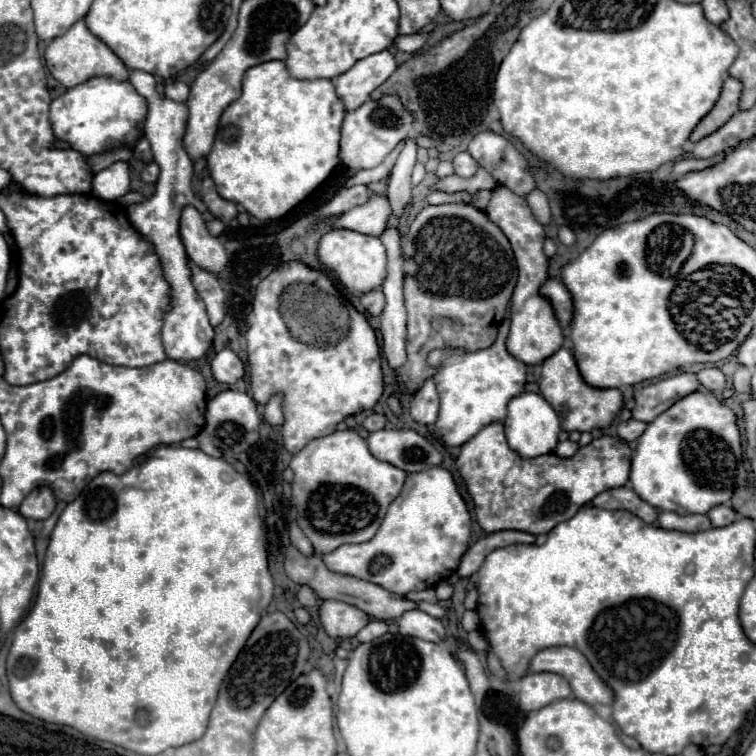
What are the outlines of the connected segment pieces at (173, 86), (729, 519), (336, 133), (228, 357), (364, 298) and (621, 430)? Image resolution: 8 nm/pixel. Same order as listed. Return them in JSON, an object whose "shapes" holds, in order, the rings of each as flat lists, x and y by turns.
{"shapes":[[[168,82,164,86,164,94,176,102,184,102,188,98,188,92,190,92,190,86,184,82]],[[722,504,722,506,714,506,708,514,706,514,708,518,710,518,710,522,712,522,712,526,714,528,720,528,720,526,728,526,728,524,732,524,736,518,738,518,738,514,728,506,728,504]],[[280,60,252,66,242,80,242,96,232,102,222,118,208,154,208,170,222,198,242,204,258,220,278,220,310,196,340,164,340,126,344,104,336,96,332,80,298,80,292,78]],[[222,350,212,360,212,376,216,382,234,384,244,376,244,362,232,350]],[[370,290,360,296,360,302,362,302,362,308,370,316,378,316,384,308,384,294,382,294,382,290]],[[628,420,628,422,620,422,618,424,618,436,626,442,632,442,632,440,638,440,642,436,642,432,646,430,646,424,640,422,640,420]]]}

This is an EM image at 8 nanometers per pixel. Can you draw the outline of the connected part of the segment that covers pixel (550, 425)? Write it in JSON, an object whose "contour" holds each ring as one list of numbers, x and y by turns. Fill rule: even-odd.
{"contour":[[524,392,510,400,508,416,504,420,504,432,508,438,508,446,512,450,516,450,522,458,536,458,540,454,554,452,558,444,560,420,558,420,558,414,552,410,552,406,540,394]]}

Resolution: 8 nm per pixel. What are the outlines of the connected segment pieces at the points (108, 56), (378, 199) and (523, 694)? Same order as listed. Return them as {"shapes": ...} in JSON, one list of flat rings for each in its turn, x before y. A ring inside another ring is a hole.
{"shapes":[[[78,20,76,24,72,24,62,36,54,38,48,46,46,46,46,52,44,52,44,58,46,58,46,66,50,70,50,74,60,82,64,84,66,88,72,88,72,86,78,86,80,82,86,82,88,78,96,76,96,74,108,74,112,78,120,78,120,80,128,80,128,74,130,70,124,66,124,62,100,40,96,38,84,20]],[[372,194,366,204,354,206,352,210,344,212,334,222,334,228,344,226,348,230,356,230,356,232,362,232,362,234,380,236,388,226,390,214,392,214,392,208,390,208,388,196,386,194]],[[526,674,520,678,520,708,538,710,554,700,568,698,572,694,568,682,558,674]]]}

